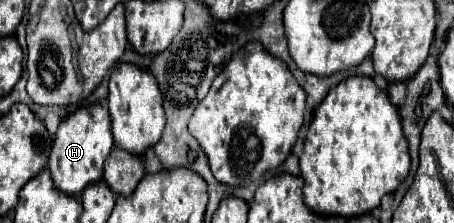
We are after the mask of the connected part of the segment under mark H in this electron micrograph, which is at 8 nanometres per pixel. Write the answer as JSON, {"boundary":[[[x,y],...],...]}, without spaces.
{"boundary":[[[93,104],[69,114],[59,125],[49,156],[49,170],[55,180],[55,186],[63,194],[75,196],[83,192],[85,186],[103,180],[104,164],[111,148],[113,148],[113,136],[111,136],[111,118],[107,106]]]}

